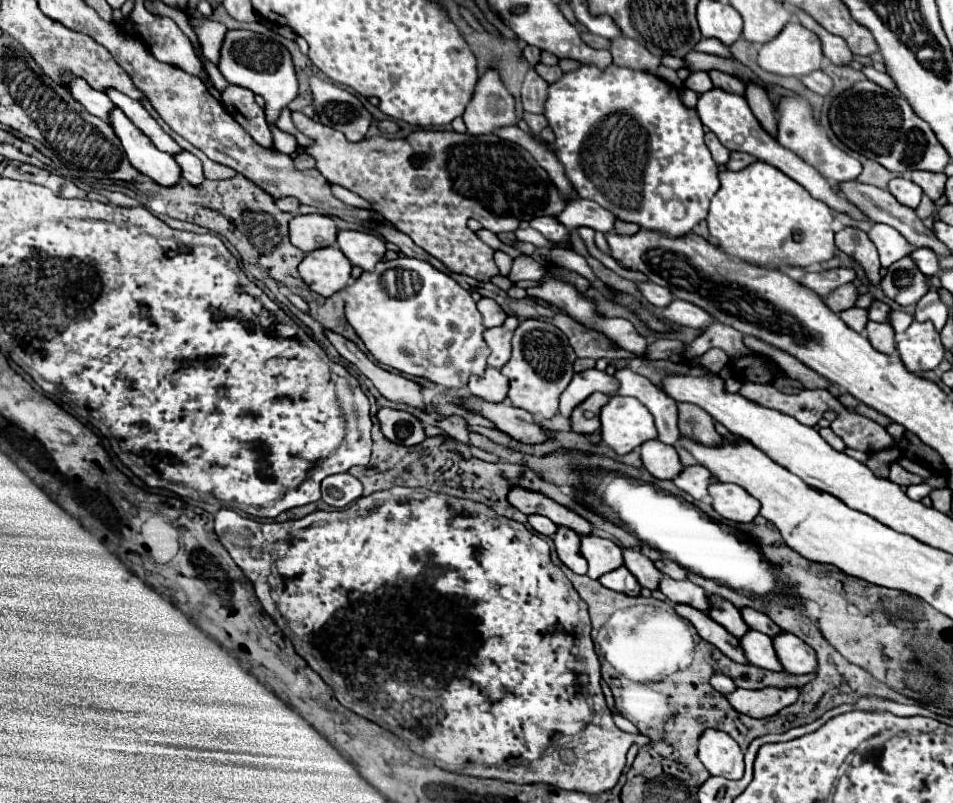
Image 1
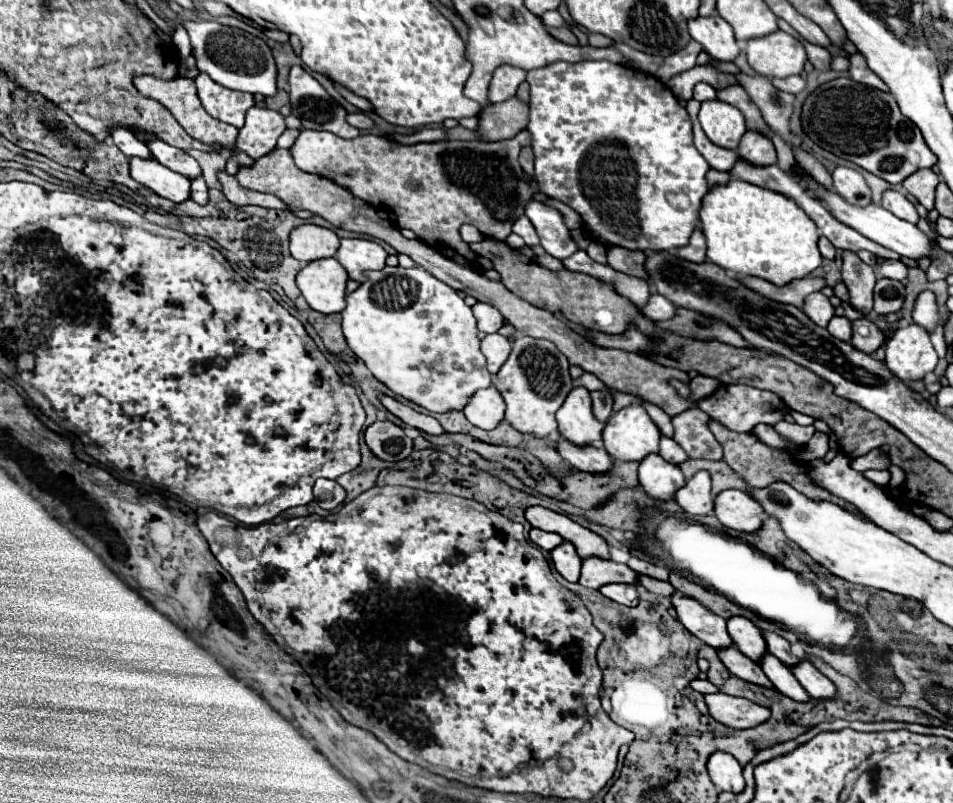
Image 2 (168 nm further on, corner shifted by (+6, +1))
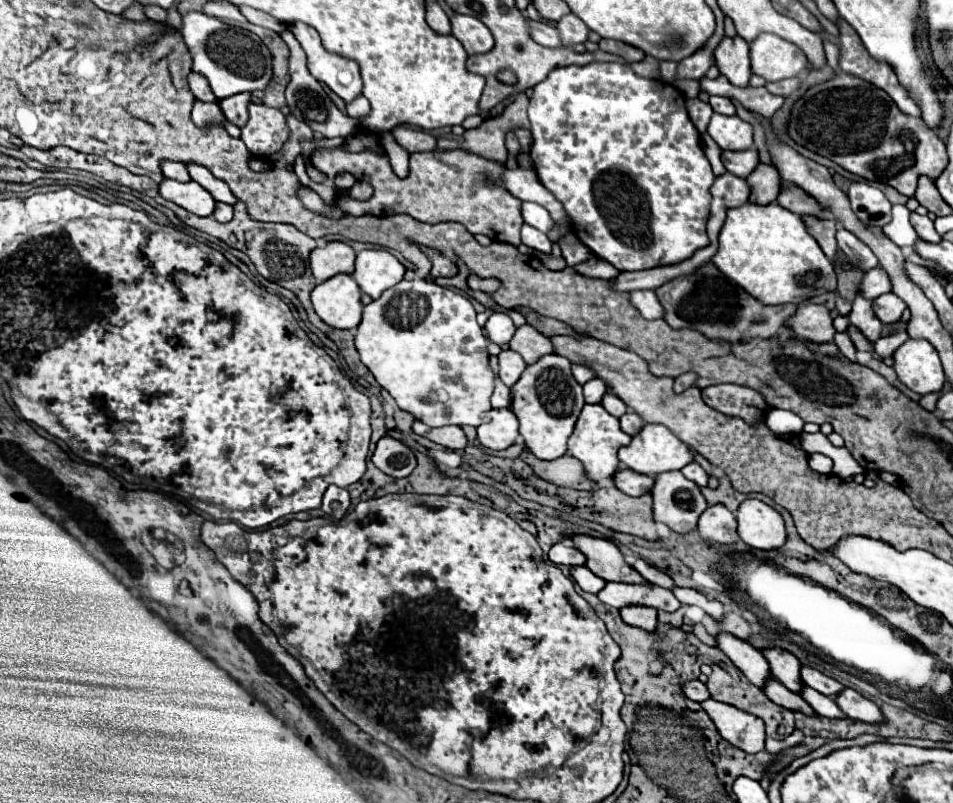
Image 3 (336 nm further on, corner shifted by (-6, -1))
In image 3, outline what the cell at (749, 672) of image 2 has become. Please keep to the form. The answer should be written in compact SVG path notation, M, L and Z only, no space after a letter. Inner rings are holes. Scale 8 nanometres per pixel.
M773 680L767 682L767 688L765 688L765 694L767 698L771 698L775 704L787 708L787 710L793 710L793 712L805 712L807 716L817 716L815 710L799 696L799 694L793 694L791 690L787 690L781 682Z

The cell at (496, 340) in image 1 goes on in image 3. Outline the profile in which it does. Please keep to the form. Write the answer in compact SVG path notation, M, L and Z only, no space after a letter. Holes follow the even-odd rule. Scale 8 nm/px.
M503 350L499 354L499 378L503 380L505 386L511 388L525 368L527 368L525 360L519 354L513 354L513 350Z

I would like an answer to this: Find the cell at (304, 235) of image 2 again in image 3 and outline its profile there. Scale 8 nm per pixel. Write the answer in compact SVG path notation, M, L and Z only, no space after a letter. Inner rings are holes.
M329 242L325 248L315 248L309 256L311 272L319 282L333 278L335 274L355 272L355 252L345 242Z

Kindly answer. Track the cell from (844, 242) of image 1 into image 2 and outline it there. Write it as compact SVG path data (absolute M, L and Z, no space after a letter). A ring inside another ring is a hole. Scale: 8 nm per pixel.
M841 250L841 276L845 286L851 294L851 304L861 310L865 316L873 312L873 286L875 286L875 272L873 266L861 262L855 252Z

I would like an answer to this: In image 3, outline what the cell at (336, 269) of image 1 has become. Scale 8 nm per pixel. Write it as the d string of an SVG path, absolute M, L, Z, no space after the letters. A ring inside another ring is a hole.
M337 274L311 292L317 316L331 328L353 330L361 322L361 290L353 276Z

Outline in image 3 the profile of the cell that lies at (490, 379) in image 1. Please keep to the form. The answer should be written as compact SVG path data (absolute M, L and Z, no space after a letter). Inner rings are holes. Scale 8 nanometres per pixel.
M509 408L491 410L489 422L477 428L477 438L483 448L489 450L505 450L513 446L519 438L519 422Z

